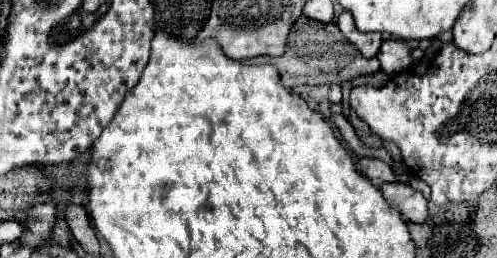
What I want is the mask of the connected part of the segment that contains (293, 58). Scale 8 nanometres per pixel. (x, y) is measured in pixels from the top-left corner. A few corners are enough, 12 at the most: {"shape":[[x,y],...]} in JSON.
{"shape":[[299,16],[279,68],[285,88],[343,84],[379,70],[339,28]]}

